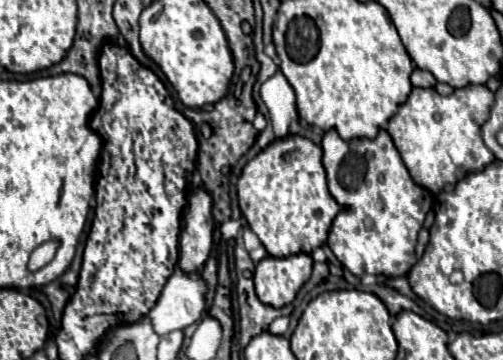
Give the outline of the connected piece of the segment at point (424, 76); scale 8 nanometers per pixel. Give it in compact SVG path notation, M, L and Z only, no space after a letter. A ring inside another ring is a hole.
M415 69L415 71L411 73L411 83L413 83L415 87L435 87L437 79L435 79L435 77L433 77L429 71Z

